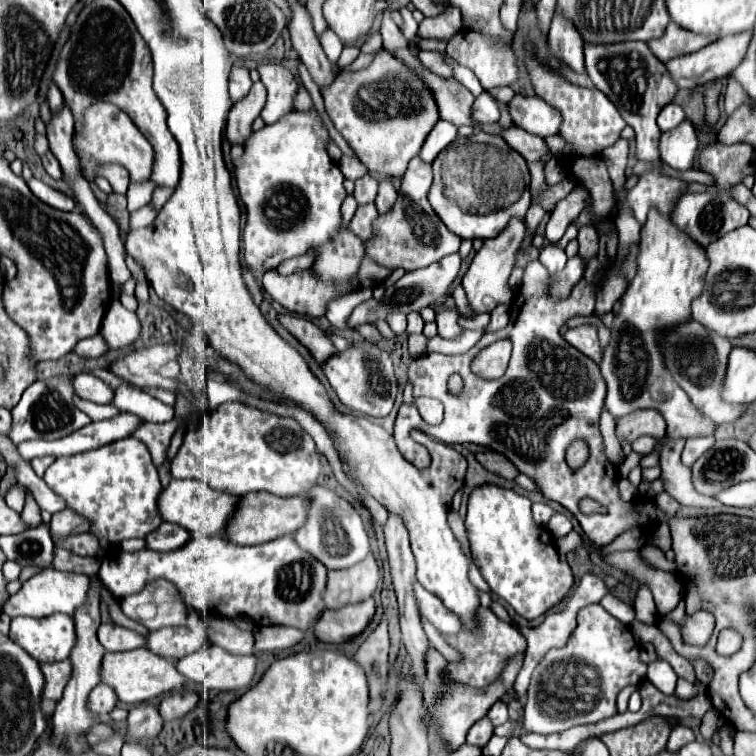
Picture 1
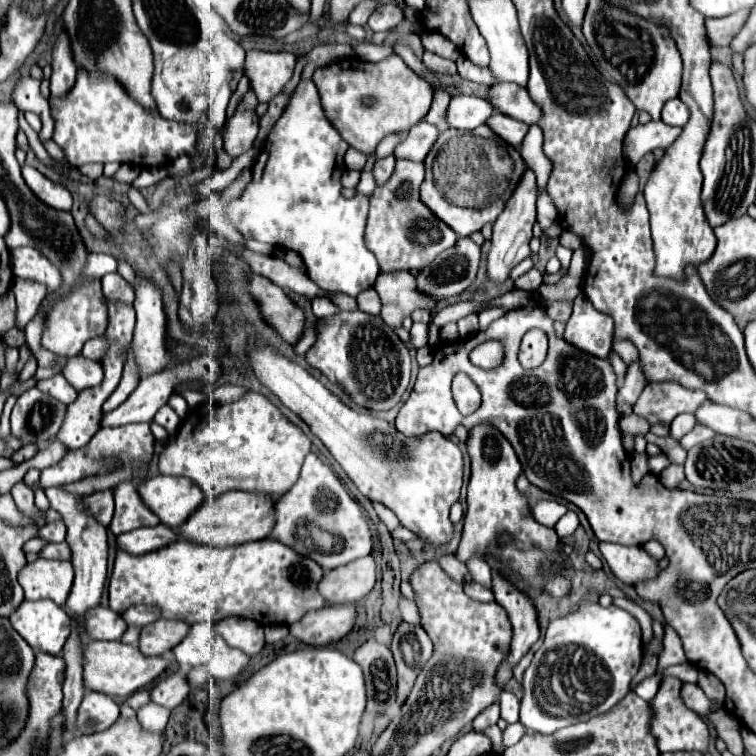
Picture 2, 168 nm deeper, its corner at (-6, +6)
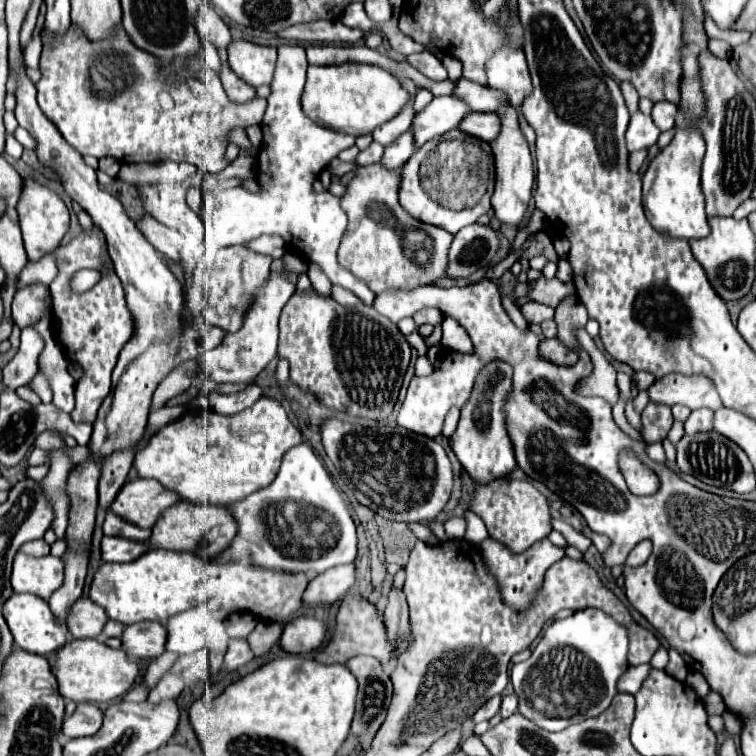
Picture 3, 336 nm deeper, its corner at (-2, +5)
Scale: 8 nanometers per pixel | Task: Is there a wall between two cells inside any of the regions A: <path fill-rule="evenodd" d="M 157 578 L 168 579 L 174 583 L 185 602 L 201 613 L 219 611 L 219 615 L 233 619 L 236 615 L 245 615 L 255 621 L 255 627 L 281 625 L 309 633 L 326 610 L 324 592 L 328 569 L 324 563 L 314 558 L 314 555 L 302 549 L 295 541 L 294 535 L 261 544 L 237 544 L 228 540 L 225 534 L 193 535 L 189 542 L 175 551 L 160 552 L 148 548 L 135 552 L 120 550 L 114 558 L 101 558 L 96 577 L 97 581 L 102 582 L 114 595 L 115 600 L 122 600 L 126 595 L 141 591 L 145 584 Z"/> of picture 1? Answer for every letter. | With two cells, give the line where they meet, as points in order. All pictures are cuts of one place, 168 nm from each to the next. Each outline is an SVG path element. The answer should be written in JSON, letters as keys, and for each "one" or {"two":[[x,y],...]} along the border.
{"A":"one"}

